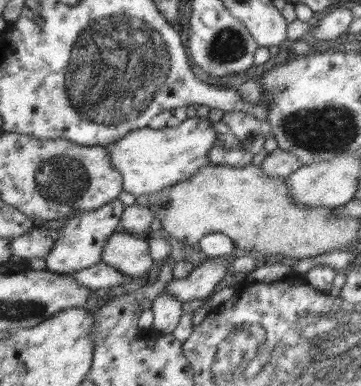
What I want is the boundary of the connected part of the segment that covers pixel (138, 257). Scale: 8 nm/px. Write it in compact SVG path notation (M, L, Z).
M113 232L104 245L101 259L125 274L129 280L153 278L159 266L150 256L147 239L143 236Z

